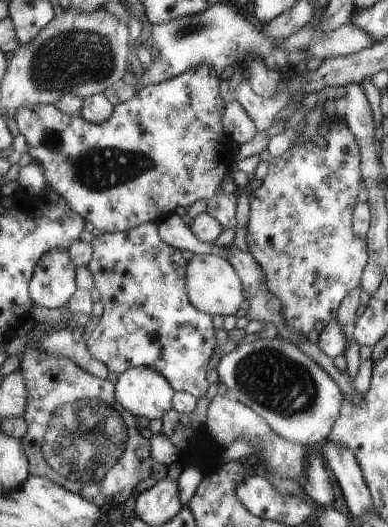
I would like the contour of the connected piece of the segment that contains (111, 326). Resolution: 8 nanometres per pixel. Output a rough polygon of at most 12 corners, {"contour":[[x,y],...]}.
{"contour":[[155,222],[91,241],[90,355],[204,396],[216,345]]}

